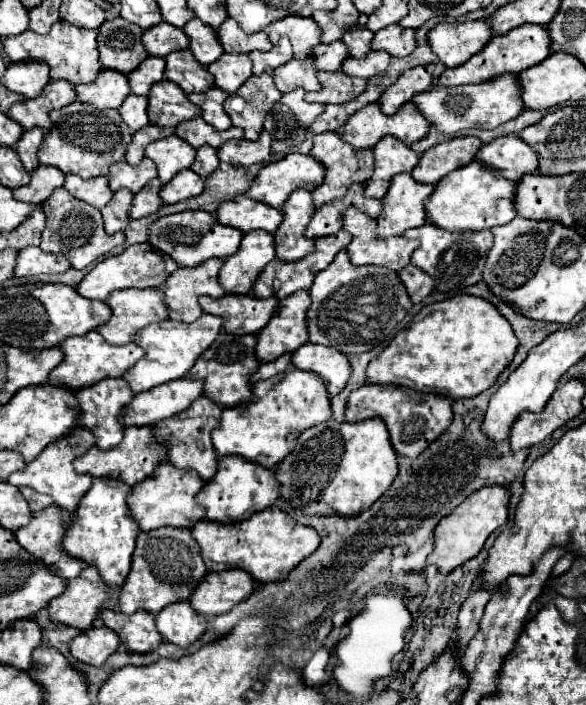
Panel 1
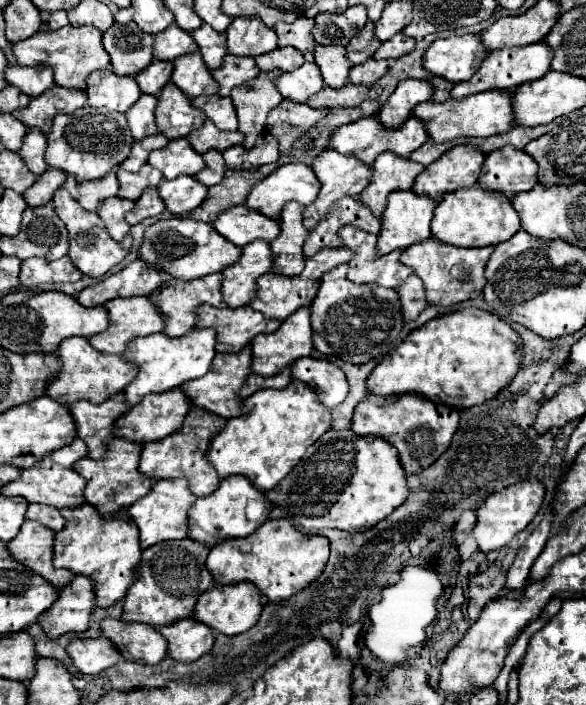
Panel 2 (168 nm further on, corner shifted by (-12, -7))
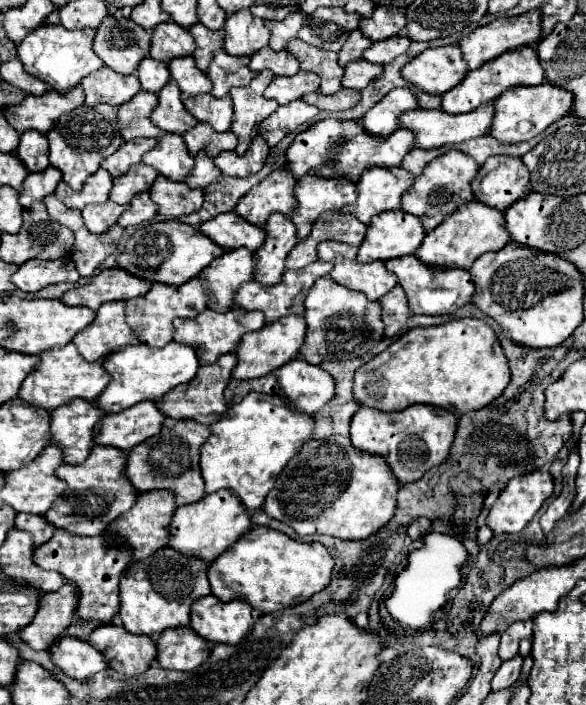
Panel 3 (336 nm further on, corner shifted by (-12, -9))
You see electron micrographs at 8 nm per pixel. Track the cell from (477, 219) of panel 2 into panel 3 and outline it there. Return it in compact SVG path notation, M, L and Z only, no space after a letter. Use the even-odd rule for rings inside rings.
M466 202L460 206L452 216L448 216L440 226L436 226L432 232L428 232L414 252L420 262L426 266L436 268L464 268L470 270L476 258L480 258L486 252L496 252L508 244L508 234L504 234L504 214L498 210L492 210L490 206L484 206L482 202Z

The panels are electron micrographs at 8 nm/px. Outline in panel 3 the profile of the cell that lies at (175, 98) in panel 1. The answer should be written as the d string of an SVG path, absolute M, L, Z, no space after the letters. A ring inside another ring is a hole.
M172 80L158 92L158 106L152 110L150 118L160 130L174 134L184 134L184 130L198 124L198 120L184 108L182 92Z

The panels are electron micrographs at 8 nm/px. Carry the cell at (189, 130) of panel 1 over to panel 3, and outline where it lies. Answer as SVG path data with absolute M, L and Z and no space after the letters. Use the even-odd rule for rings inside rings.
M198 122L194 128L186 130L184 134L186 148L192 156L196 156L200 150L204 150L208 156L218 156L224 150L236 148L236 136L232 132L216 132L212 126Z

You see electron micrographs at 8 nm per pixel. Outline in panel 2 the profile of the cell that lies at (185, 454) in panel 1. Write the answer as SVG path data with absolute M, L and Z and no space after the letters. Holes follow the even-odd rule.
M190 408L190 412L186 414L182 428L178 432L162 438L162 440L144 444L144 452L142 452L140 466L138 466L140 472L154 476L158 480L186 478L190 490L196 496L212 494L220 484L220 476L208 462L208 448L210 448L212 440L216 438L216 434L224 428L224 424L226 424L226 418L222 418L222 416L212 416L210 412L204 412L202 408Z

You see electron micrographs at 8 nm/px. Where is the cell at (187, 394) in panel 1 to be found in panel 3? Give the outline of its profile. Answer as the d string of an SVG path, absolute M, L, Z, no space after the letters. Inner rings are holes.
M138 402L128 410L108 414L98 424L94 442L100 446L130 450L132 446L160 432L162 422L164 422L164 416L160 416L154 402Z

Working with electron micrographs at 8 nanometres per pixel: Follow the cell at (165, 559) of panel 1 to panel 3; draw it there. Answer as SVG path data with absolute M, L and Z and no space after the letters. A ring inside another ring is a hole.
M160 548L152 558L132 562L120 582L120 620L122 626L132 634L154 636L166 628L188 626L190 606L196 598L210 594L206 578L208 564L198 558L184 558L172 548Z

